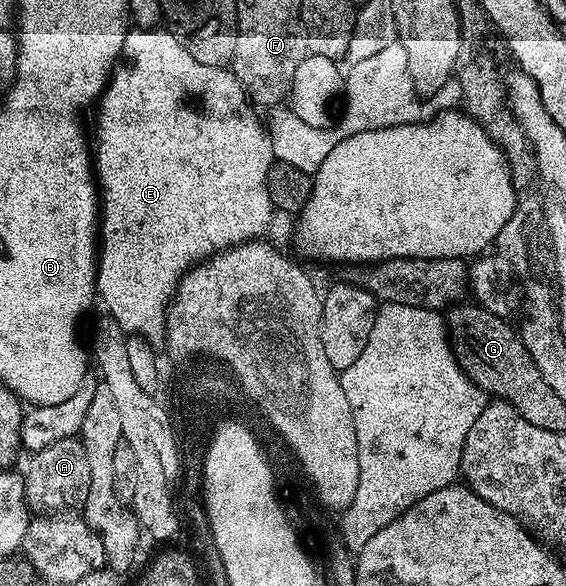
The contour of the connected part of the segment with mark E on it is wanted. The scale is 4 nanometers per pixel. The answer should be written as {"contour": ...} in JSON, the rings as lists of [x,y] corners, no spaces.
{"contour":[[[130,28],[125,35],[121,62],[113,71],[105,92],[99,98],[101,110],[97,113],[97,145],[95,141],[95,180],[99,186],[99,256],[97,258],[97,292],[99,301],[106,305],[108,316],[114,317],[126,335],[141,337],[145,344],[157,347],[167,337],[167,314],[176,294],[177,286],[185,280],[185,274],[195,265],[209,260],[233,245],[244,241],[256,241],[266,236],[275,210],[267,187],[269,168],[275,163],[271,139],[266,122],[257,118],[258,110],[249,99],[249,94],[239,79],[228,68],[207,67],[199,63],[187,47],[175,39],[168,28]]]}

